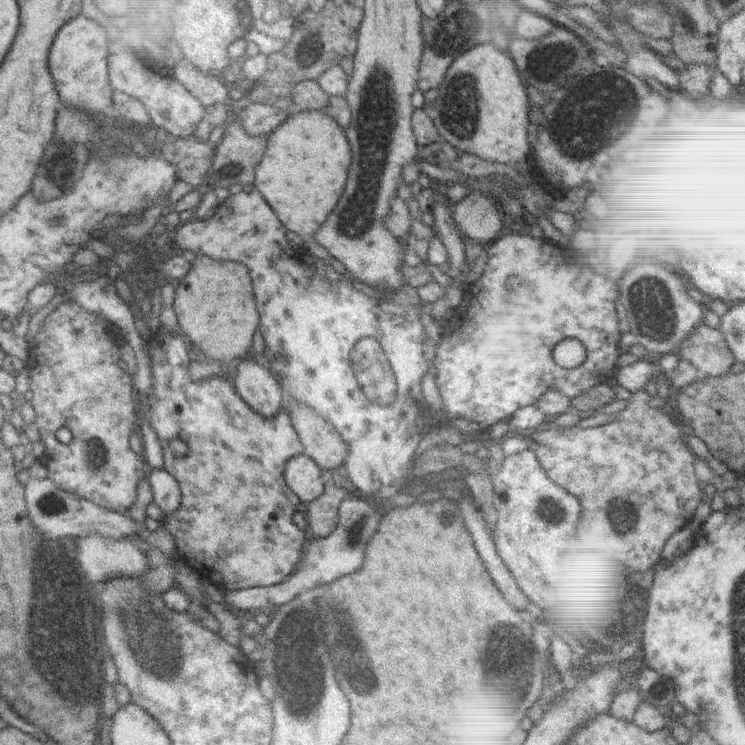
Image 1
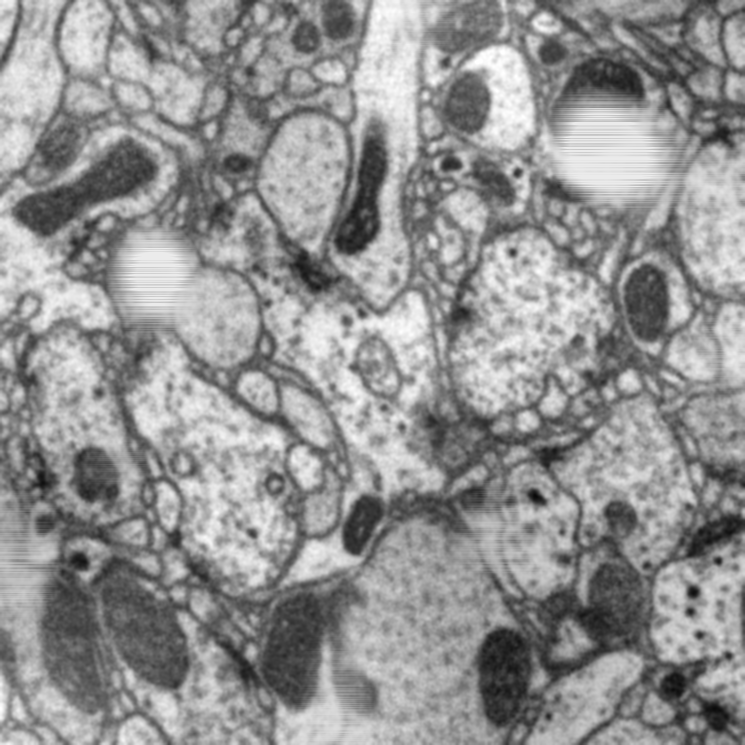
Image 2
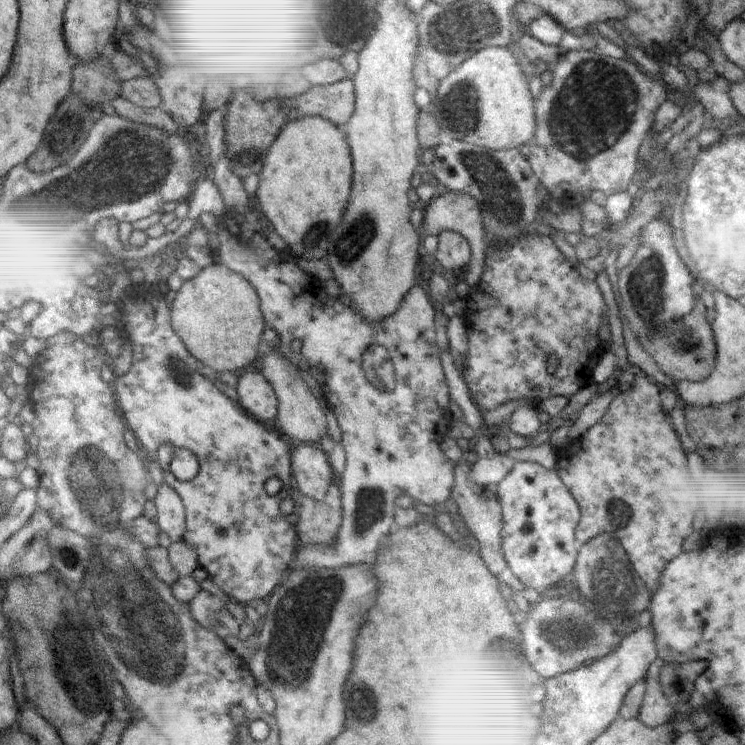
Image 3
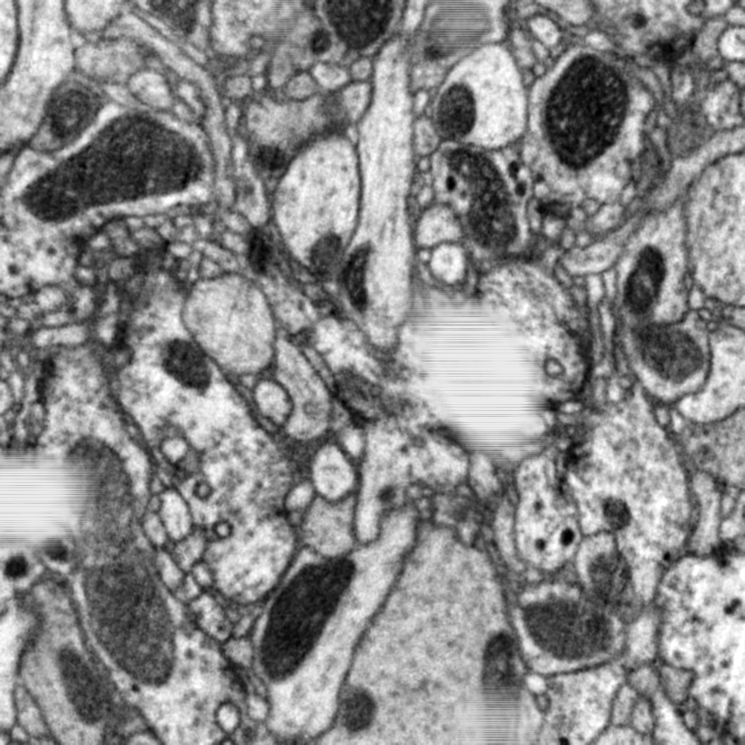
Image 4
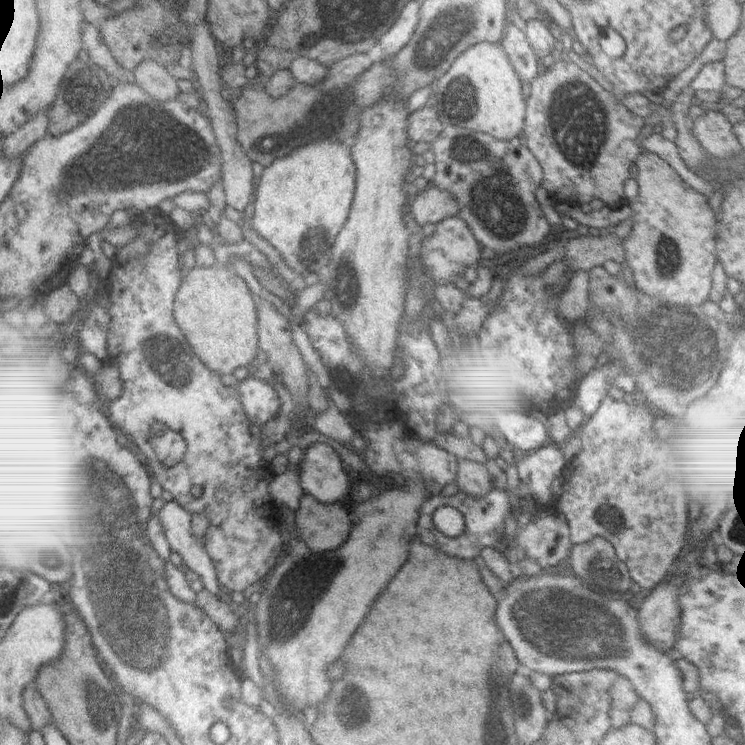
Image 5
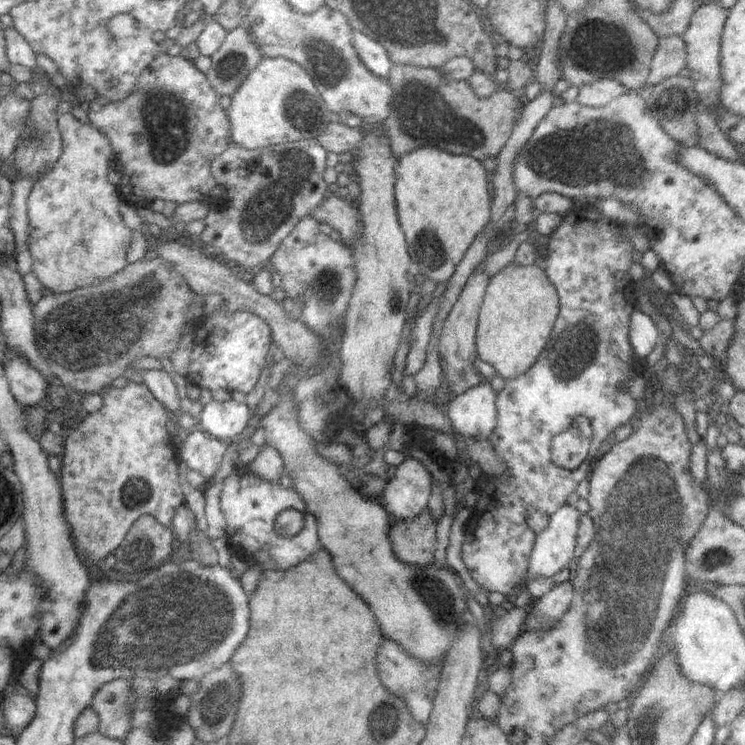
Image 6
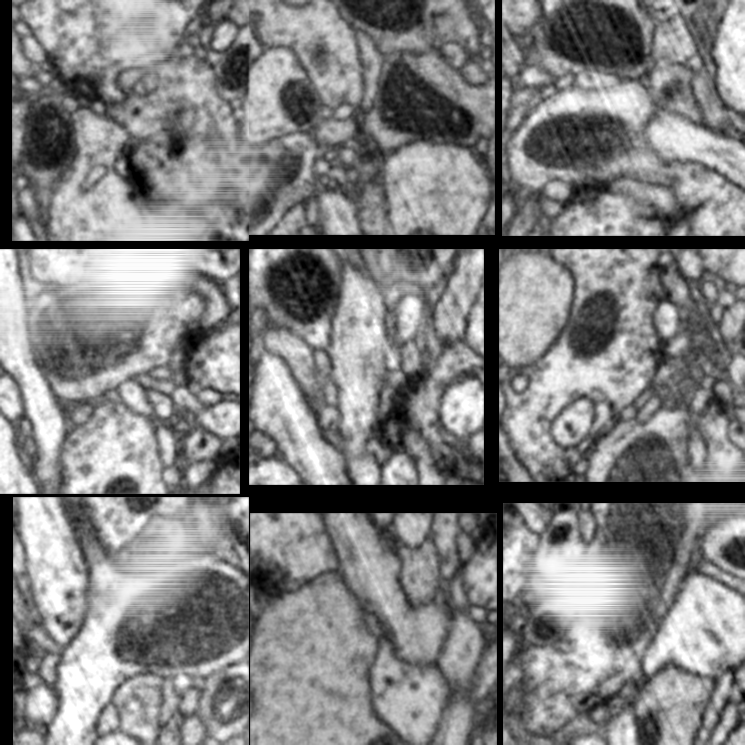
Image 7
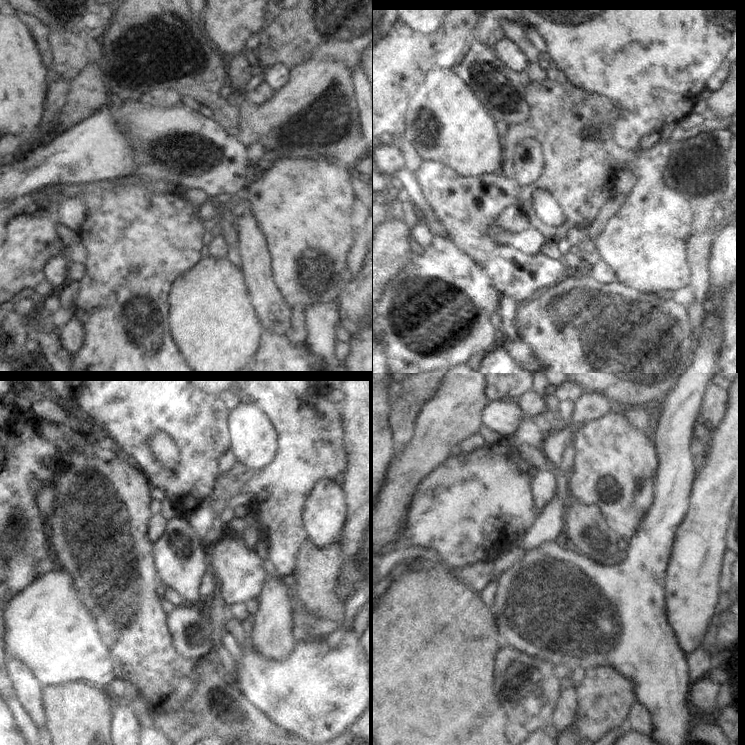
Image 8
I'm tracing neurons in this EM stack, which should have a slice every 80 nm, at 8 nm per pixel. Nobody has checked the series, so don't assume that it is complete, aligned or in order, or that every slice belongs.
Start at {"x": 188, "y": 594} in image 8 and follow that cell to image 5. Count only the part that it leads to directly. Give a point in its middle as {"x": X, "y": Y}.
{"x": 178, "y": 525}

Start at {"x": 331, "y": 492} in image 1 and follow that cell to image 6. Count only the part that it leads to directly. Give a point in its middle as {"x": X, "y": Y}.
{"x": 413, "y": 541}

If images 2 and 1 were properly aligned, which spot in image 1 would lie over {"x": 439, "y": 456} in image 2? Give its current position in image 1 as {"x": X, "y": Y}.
{"x": 428, "y": 455}

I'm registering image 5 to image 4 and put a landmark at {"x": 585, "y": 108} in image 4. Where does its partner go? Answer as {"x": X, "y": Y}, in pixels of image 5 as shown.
{"x": 581, "y": 117}

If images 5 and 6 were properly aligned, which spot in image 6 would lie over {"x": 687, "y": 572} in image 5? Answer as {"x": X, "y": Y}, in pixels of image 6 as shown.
{"x": 53, "y": 554}

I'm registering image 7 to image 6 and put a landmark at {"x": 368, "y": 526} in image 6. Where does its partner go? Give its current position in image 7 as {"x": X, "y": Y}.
{"x": 378, "y": 544}

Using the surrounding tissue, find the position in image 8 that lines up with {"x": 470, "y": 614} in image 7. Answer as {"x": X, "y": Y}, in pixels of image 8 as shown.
{"x": 261, "y": 609}

